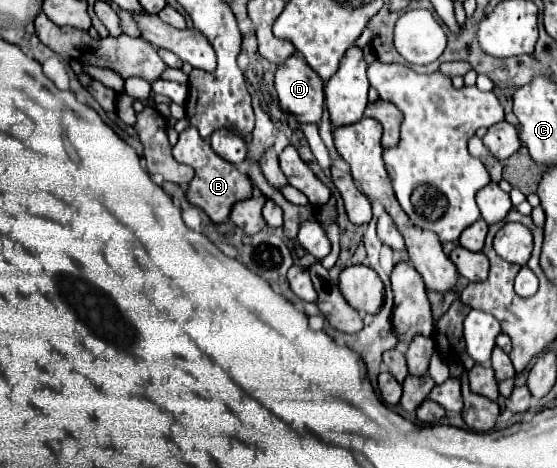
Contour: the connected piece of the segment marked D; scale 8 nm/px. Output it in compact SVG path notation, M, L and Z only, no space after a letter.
M292 55L278 67L276 91L282 111L294 115L298 123L320 121L324 111L324 83L300 55Z

